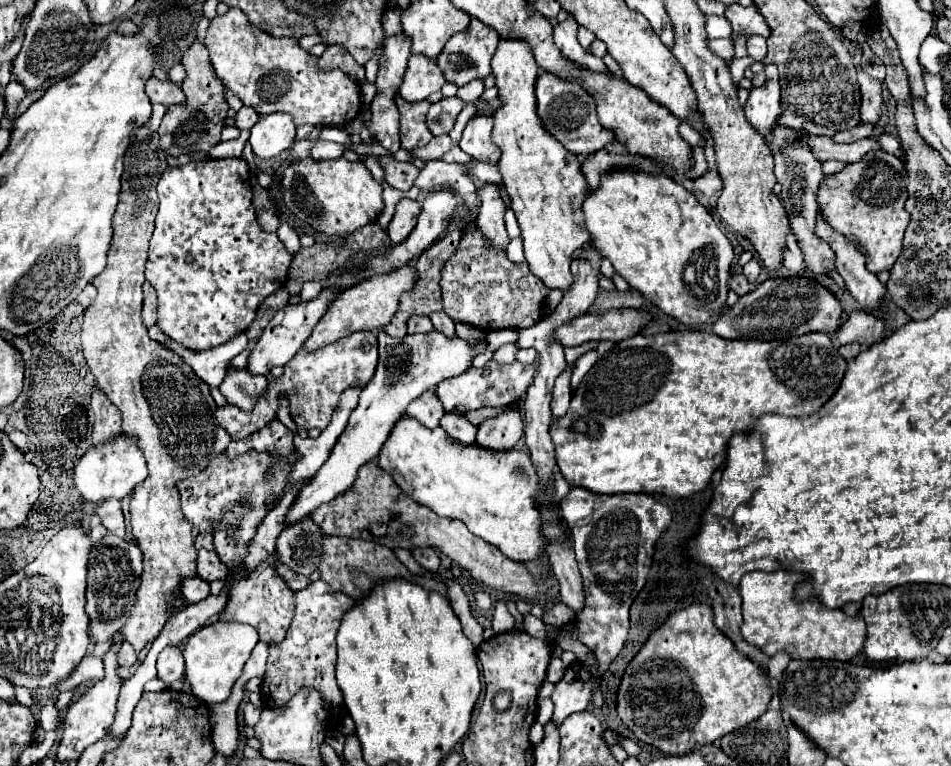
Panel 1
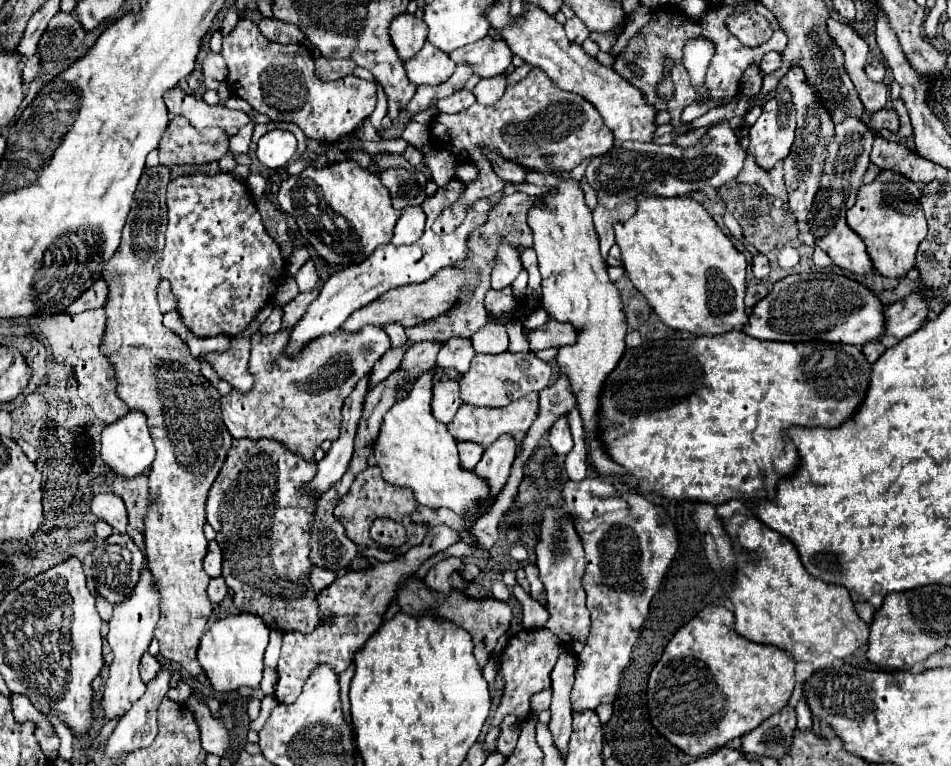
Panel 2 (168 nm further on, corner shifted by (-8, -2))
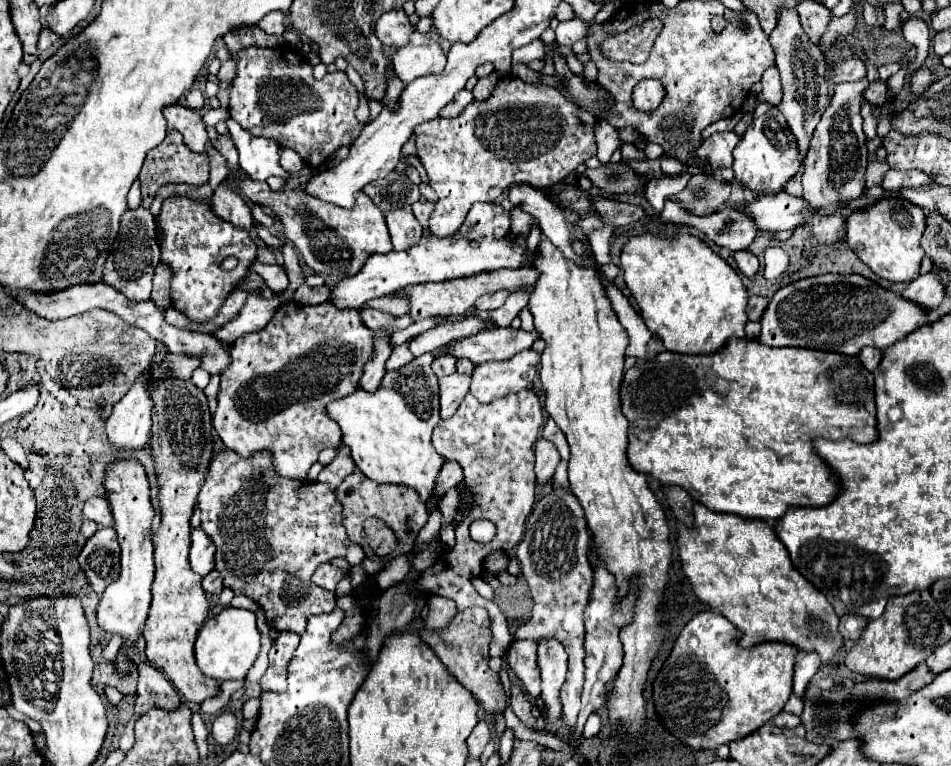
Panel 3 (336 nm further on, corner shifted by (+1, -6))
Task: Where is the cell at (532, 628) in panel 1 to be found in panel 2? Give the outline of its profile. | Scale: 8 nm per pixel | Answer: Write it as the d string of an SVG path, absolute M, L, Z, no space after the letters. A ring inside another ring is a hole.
M531 595L523 599L523 625L529 629L539 629L547 621L547 611L541 607L539 601L535 601Z

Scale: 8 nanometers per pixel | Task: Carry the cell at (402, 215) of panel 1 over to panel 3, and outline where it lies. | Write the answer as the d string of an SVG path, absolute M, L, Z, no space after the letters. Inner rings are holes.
M396 209L386 213L390 239L396 251L404 251L416 245L422 237L422 225L416 221L412 209Z

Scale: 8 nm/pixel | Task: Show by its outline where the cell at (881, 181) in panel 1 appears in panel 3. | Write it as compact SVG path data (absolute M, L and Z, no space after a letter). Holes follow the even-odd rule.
M882 197L882 201L874 201L870 209L850 213L846 219L846 243L878 277L892 283L912 281L914 275L920 273L924 259L924 251L920 249L920 237L926 227L924 217L922 209L910 205L910 201L902 201L902 197Z

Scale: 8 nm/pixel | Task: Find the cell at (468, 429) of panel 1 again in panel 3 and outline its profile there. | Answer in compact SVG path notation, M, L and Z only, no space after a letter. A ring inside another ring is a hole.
M446 461L444 467L442 467L442 471L440 471L440 475L438 475L438 479L436 479L436 493L442 495L448 489L460 485L462 477L464 477L462 467L456 461Z

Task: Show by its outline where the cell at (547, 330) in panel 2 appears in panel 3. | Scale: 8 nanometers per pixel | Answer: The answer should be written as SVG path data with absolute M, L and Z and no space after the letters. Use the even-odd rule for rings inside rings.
M494 327L490 331L456 339L446 353L452 353L456 359L466 357L474 365L488 361L508 361L520 351L532 349L534 341L538 341L538 331L524 331L512 327Z

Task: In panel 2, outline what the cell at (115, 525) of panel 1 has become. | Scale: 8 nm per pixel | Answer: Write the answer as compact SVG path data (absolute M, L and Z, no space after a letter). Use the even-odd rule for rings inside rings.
M113 493L95 495L93 501L91 501L91 511L101 521L109 523L115 531L125 533L125 529L127 529L127 509L125 509L125 503L123 503L121 497L117 497Z

